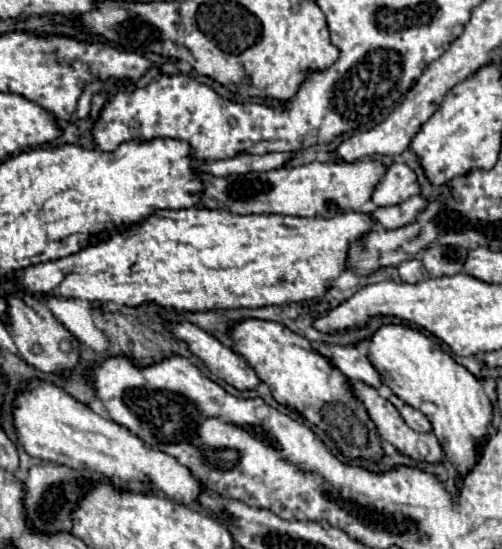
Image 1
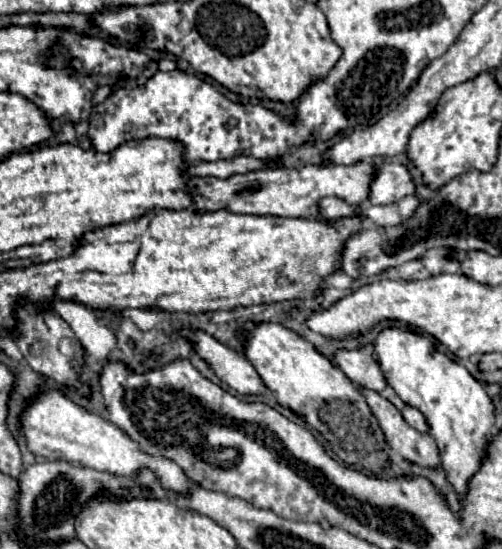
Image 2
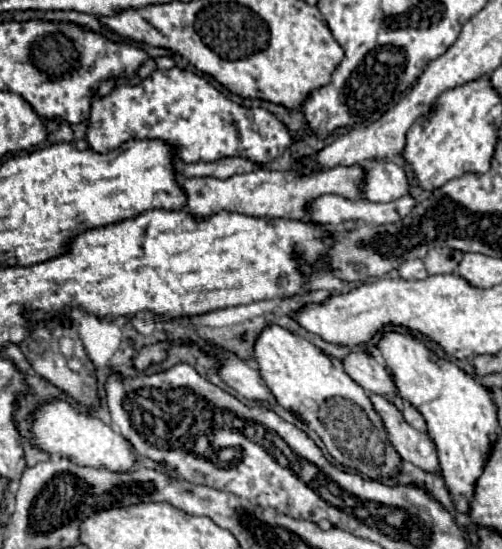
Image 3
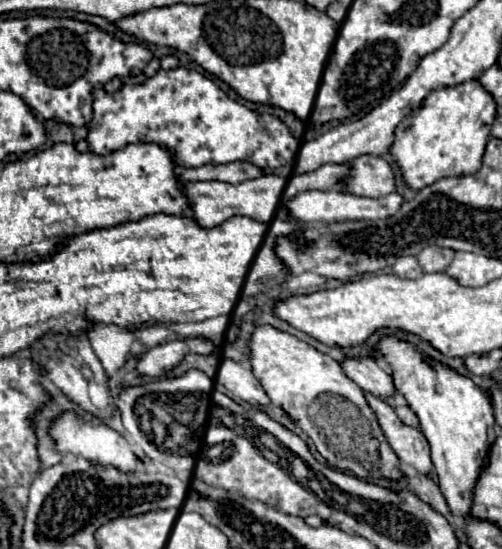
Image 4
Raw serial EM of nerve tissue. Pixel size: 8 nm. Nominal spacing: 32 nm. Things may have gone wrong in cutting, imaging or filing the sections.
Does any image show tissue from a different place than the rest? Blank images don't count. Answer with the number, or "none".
none

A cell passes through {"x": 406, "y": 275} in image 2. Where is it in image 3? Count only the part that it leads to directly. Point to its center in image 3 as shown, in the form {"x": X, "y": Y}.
{"x": 414, "y": 270}

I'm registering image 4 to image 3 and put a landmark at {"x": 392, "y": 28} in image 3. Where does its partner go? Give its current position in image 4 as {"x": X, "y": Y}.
{"x": 382, "y": 24}

